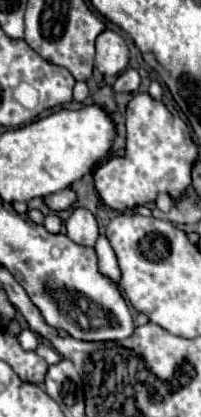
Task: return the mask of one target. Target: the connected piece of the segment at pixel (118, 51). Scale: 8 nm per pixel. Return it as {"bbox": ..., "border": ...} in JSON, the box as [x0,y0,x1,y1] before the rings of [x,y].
{"bbox":[95,29,129,75],"border":[[[105,29],[95,41],[95,49],[95,67],[103,75],[119,75],[125,71],[129,63],[129,49],[119,33]]]}

